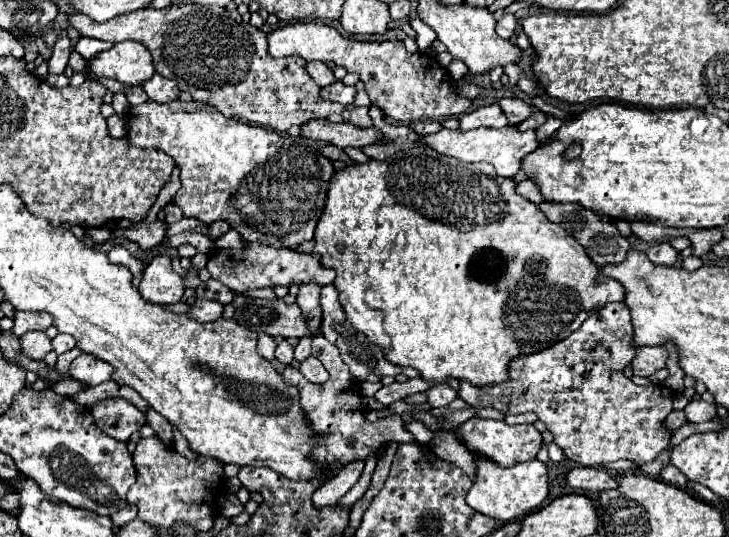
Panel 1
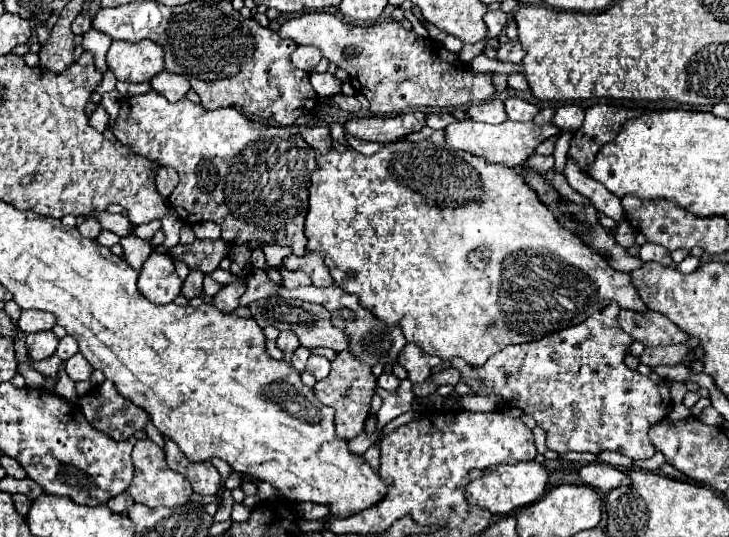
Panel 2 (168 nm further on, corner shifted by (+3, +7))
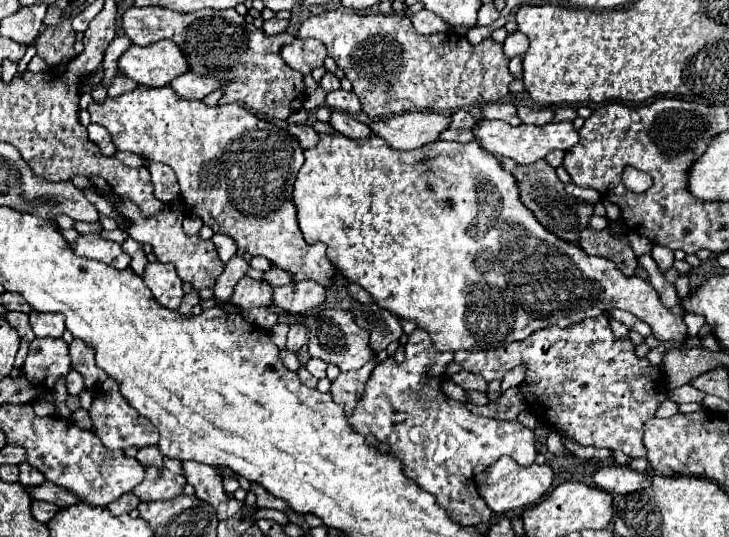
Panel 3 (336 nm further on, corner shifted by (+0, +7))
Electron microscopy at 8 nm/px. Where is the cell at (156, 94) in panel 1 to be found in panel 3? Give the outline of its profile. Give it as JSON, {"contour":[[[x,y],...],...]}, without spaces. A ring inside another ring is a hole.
{"contour":[[[188,71],[184,75],[178,75],[176,79],[170,81],[170,87],[174,89],[174,93],[182,99],[202,99],[204,95],[212,93],[220,85],[222,85],[220,79],[202,77],[202,75],[196,75],[192,71]]]}

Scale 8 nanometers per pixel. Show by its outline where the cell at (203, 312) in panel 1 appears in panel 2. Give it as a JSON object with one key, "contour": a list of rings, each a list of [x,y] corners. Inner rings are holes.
{"contour":[[[241,279],[235,281],[235,283],[229,283],[213,297],[213,305],[223,309],[225,313],[231,313],[239,307],[239,299],[245,293],[245,289],[247,289],[247,283],[241,281]]]}

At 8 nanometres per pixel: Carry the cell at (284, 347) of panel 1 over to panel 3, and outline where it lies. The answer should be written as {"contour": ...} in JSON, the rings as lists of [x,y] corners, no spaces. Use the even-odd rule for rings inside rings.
{"contour":[[[290,325],[286,349],[288,351],[298,351],[304,345],[304,341],[306,341],[306,327],[304,325]]]}

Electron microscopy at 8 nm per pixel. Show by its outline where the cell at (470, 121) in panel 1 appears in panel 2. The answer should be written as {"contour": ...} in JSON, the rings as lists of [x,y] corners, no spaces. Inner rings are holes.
{"contour":[[[499,99],[471,105],[471,107],[467,107],[467,115],[469,115],[469,119],[473,119],[473,121],[493,123],[493,125],[499,125],[499,123],[507,121],[505,105],[503,105],[503,101],[499,101]]]}

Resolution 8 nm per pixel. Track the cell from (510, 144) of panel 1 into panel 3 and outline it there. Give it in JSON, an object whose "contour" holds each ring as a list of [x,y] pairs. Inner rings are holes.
{"contour":[[[480,121],[474,129],[472,129],[474,137],[480,141],[482,149],[496,155],[496,157],[508,157],[514,159],[520,165],[528,165],[534,163],[538,159],[544,159],[546,153],[554,151],[554,149],[562,149],[568,151],[578,143],[578,131],[574,131],[572,123],[546,123],[542,127],[538,125],[506,125],[504,121]]]}

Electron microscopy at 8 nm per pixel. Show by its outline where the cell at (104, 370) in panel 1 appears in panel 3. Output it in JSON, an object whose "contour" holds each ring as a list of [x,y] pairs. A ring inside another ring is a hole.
{"contour":[[[70,369],[68,377],[66,377],[66,387],[68,387],[70,395],[78,395],[84,389],[84,377],[78,371]]]}

